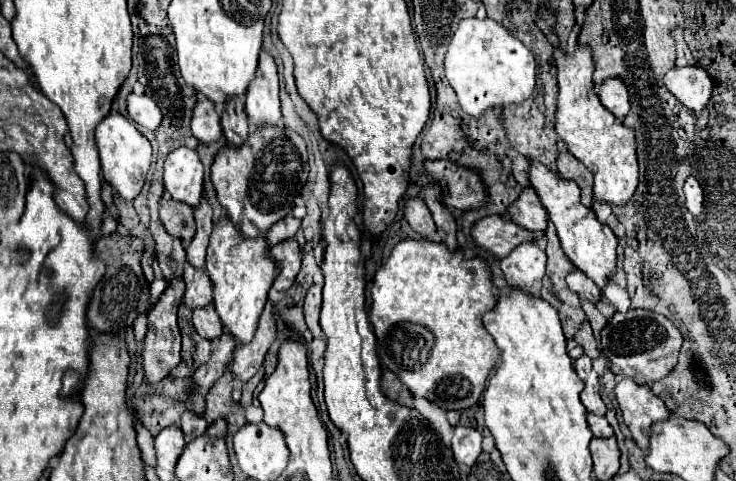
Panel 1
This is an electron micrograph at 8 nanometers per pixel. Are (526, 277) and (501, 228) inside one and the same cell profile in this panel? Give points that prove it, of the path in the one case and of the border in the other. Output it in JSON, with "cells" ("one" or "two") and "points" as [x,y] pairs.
{"cells":"two","points":[[500,260],[509,255],[521,243],[534,242]]}

